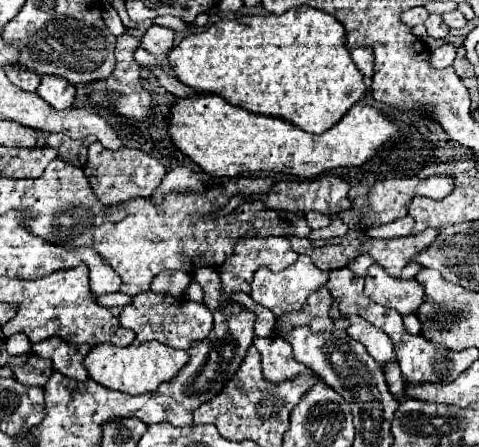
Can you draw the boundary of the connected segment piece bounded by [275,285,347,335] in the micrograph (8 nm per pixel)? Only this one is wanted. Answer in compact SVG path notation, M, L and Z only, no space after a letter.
M327 285L319 287L307 301L309 303L303 309L277 317L275 333L285 335L293 327L299 327L299 325L309 325L311 331L315 331L315 333L319 333L319 331L337 331L337 329L347 327L345 319L337 319L337 325L335 325L335 321L329 317L329 305L331 305L333 299L331 299L331 293L329 293Z

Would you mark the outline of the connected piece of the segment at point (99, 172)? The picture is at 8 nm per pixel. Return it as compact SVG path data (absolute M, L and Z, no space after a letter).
M99 141L89 145L89 157L87 157L87 163L85 163L83 171L89 179L95 195L105 205L127 201L131 197L149 197L159 187L159 183L163 181L163 175L167 173L163 163L159 163L159 159L151 157L145 151L129 149L129 147L109 151Z

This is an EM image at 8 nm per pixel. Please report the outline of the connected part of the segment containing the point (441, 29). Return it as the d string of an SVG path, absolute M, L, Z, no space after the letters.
M429 15L425 27L427 27L427 35L433 39L443 39L449 33L449 27L443 23L441 15Z

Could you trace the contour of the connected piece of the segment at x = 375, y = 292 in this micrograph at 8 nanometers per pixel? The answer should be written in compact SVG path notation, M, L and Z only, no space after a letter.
M373 263L365 275L365 295L401 315L415 313L423 303L423 287L415 279L391 277L379 263Z

